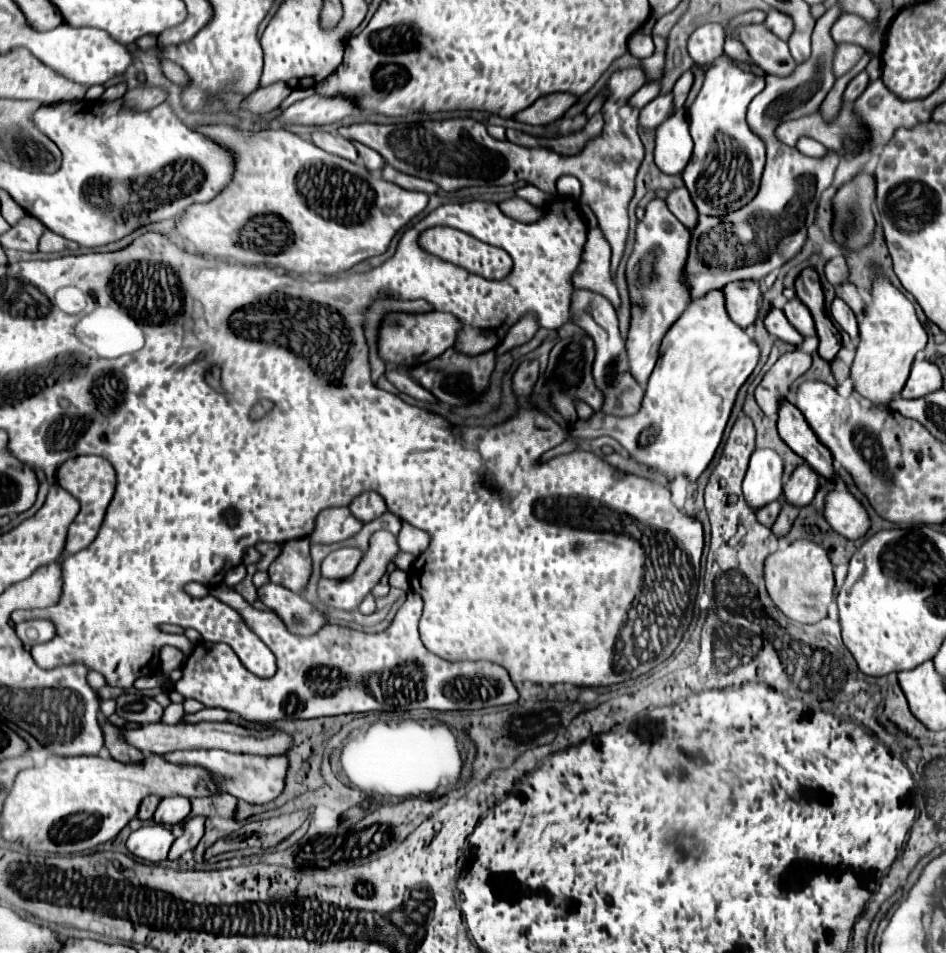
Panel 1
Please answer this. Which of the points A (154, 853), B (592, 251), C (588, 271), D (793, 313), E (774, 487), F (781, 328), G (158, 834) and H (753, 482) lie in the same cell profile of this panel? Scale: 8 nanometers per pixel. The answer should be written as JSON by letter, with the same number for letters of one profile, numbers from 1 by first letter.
{"A":1,"B":2,"C":2,"D":3,"E":4,"F":5,"G":1,"H":4}

